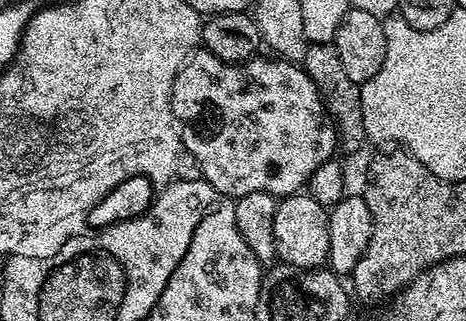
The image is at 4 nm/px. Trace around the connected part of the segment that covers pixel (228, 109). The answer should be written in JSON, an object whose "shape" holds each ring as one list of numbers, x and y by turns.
{"shape":[[199,49,187,60,187,63,179,70,173,81,171,108,175,114,175,121,179,129,182,150,193,153,193,157,197,157,197,165,201,165,201,173,205,182,213,189,217,189,217,193,226,195,232,200,245,197,245,193,269,193,276,197,286,197,302,192,306,188,307,182,313,177,313,173,317,169,321,169,321,165,325,165,325,161,332,159,336,154,335,147,340,146,334,122,331,116,328,115,327,107,323,103,323,97,320,95,317,85,312,81,311,74,306,67,290,59,278,57,270,57,271,59,259,58,252,57,244,59,241,63,228,63,211,51]]}

